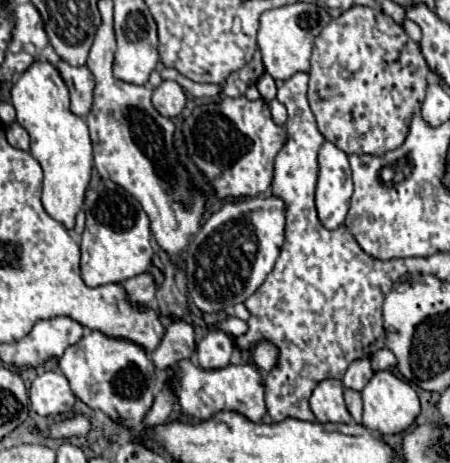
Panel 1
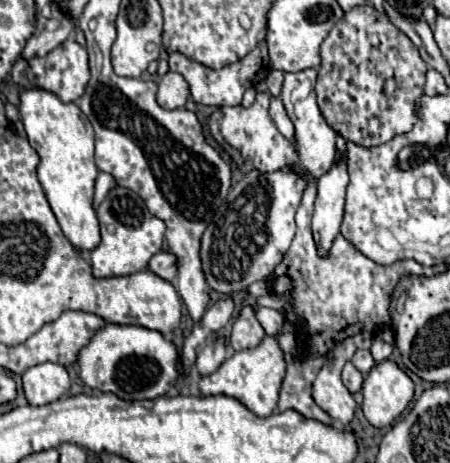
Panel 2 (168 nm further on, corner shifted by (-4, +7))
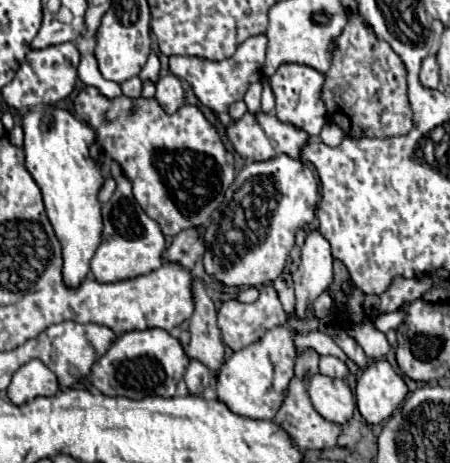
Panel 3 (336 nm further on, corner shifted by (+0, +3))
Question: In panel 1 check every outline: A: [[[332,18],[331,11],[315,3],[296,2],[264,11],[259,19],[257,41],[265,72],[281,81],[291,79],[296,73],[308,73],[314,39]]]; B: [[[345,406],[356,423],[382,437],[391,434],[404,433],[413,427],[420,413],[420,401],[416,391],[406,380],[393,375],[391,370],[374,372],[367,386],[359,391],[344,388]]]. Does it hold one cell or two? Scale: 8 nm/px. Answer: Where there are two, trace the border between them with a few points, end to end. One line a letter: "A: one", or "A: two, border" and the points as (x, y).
A: one
B: two, border (361, 392), (361, 408), (362, 423)

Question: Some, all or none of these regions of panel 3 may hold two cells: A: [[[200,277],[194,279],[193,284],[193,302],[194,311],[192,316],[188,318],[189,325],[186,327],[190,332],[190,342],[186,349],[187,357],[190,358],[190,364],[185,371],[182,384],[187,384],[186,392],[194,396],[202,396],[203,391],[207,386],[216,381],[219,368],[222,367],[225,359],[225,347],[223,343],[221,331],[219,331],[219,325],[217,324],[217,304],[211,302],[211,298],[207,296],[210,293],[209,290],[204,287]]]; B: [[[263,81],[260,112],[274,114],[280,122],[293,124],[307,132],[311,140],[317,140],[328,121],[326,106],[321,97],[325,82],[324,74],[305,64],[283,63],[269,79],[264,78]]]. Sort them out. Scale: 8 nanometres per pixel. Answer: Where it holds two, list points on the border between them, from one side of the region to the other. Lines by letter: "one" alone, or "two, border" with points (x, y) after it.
A: two, border (190, 359), (196, 359), (201, 363), (210, 373), (213, 381)
B: two, border (268, 79), (270, 90), (274, 95), (275, 105), (273, 113)

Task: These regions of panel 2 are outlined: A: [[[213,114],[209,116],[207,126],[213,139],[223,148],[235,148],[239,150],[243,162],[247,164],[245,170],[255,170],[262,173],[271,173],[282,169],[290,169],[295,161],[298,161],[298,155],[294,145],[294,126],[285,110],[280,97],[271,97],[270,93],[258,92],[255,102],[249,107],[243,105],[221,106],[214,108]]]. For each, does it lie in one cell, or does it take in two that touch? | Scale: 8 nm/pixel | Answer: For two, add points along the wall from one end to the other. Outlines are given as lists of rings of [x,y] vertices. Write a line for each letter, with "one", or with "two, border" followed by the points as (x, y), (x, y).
A: two, border (272, 97), (269, 100), (269, 117), (274, 125), (293, 143)

